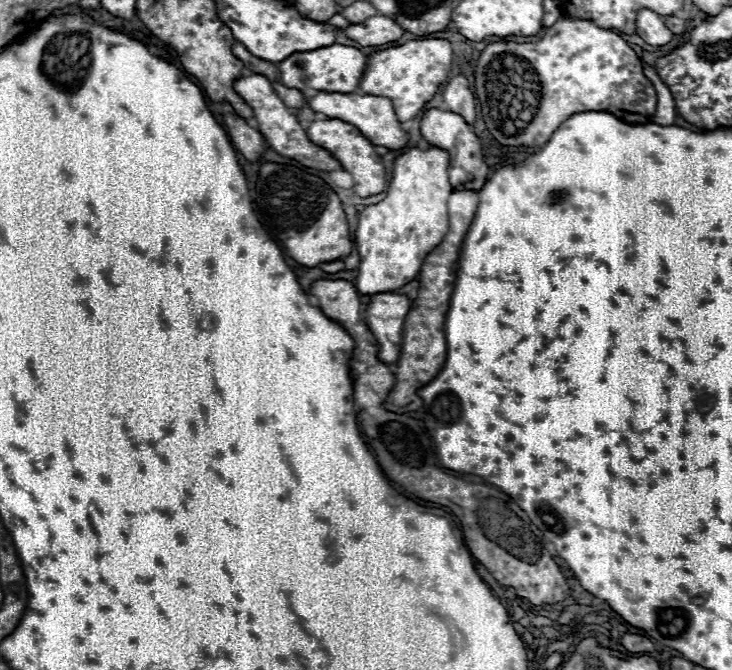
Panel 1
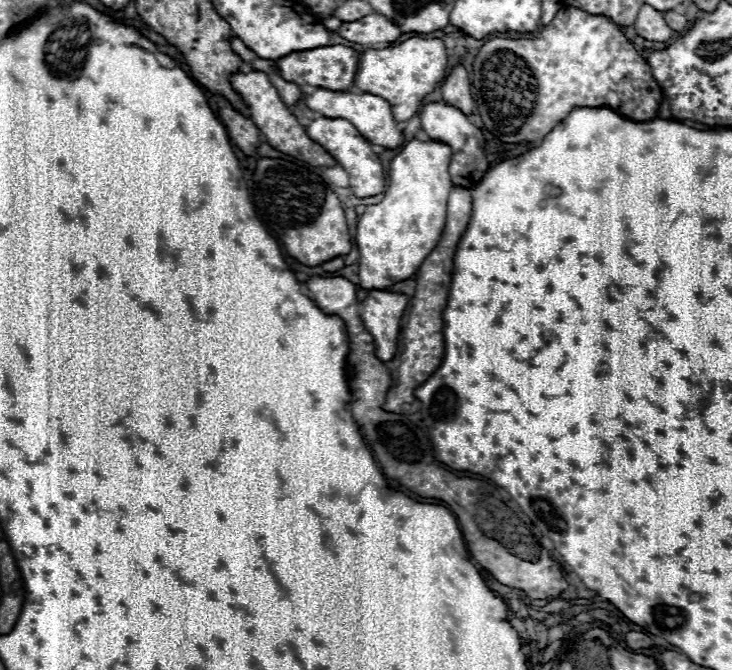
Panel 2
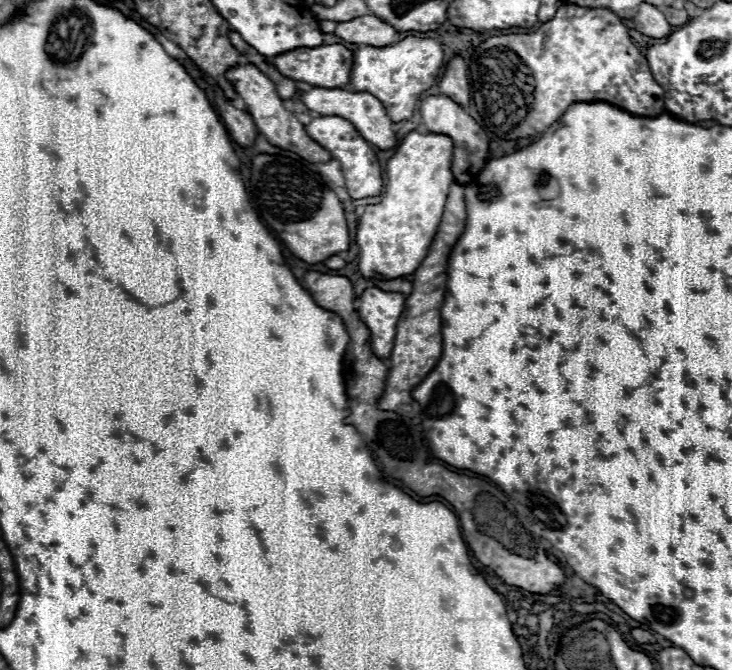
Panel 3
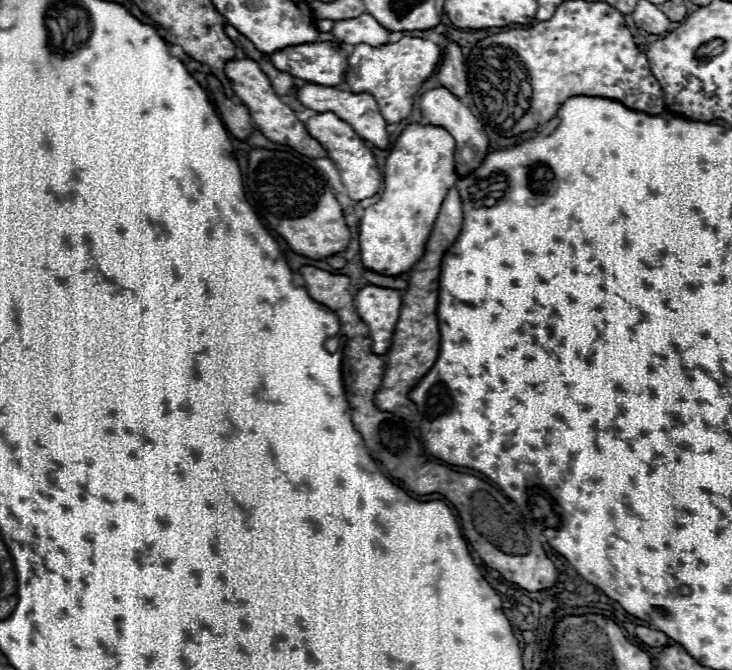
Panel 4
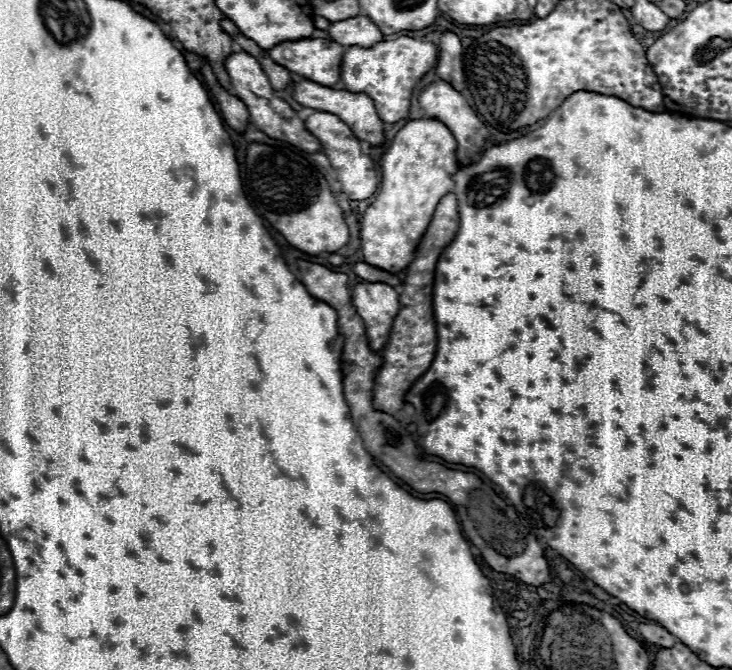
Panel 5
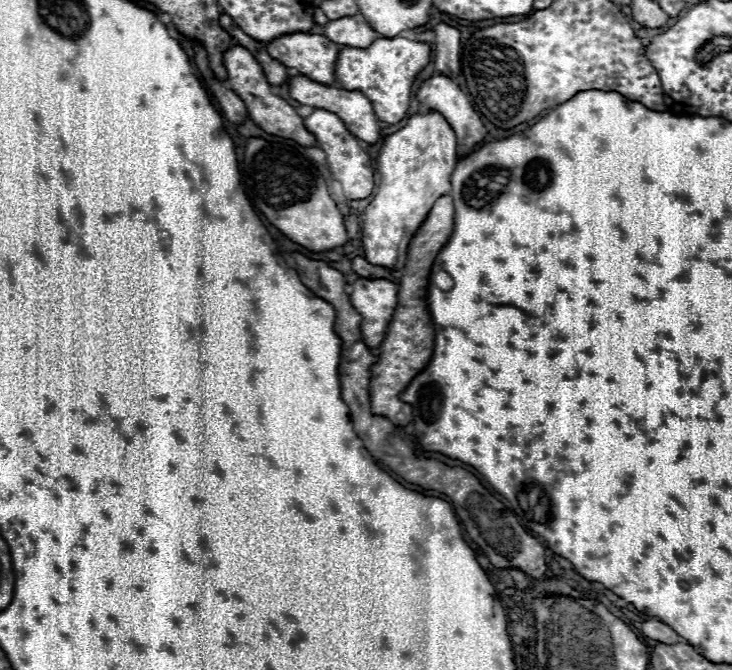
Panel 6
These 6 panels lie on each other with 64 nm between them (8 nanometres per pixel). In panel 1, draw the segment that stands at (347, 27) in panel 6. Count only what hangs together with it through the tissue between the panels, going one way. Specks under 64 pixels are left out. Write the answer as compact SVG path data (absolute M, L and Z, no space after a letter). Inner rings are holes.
M370 16L362 24L346 26L344 34L356 40L360 46L382 46L400 40L404 30L388 16Z

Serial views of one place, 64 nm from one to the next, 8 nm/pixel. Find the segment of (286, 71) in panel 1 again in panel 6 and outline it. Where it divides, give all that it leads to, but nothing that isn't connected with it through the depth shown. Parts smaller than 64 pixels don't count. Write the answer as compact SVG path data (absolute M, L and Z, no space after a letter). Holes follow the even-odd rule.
M308 32L282 34L266 44L266 52L272 58L278 58L278 62L284 66L296 68L314 82L334 82L334 66L340 46L330 42L326 36Z

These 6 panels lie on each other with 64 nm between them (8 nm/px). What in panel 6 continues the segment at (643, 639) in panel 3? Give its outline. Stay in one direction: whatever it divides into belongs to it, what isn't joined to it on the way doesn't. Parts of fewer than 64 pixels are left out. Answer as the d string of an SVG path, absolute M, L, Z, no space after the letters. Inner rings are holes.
M656 618L642 624L642 634L656 640L656 642L664 642L664 644L676 644L682 640L670 626L666 626L664 622L660 622Z

